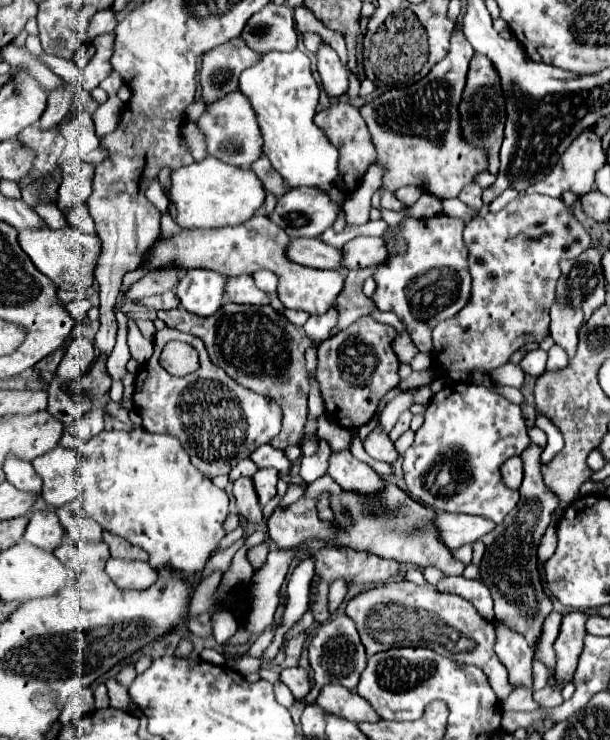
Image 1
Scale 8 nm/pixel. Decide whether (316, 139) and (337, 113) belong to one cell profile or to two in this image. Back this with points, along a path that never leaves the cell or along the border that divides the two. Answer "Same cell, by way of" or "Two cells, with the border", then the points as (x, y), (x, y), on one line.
Two cells, with the border (317, 113), (314, 116), (314, 122), (326, 133), (328, 140), (330, 140), (330, 142), (338, 149), (339, 176), (335, 185), (345, 194), (346, 198)

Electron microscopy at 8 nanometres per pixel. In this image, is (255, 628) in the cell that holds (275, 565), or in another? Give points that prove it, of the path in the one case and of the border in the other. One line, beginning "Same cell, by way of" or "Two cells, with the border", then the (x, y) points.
Same cell, by way of (265, 597)

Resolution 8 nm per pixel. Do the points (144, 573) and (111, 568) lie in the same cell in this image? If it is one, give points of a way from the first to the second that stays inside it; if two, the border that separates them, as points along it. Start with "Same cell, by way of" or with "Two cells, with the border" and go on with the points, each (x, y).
Same cell, by way of (127, 570)

